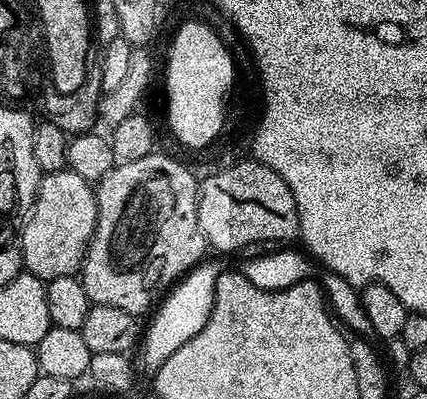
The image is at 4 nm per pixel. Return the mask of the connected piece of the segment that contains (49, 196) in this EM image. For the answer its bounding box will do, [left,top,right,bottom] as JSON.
[17,169,97,280]

